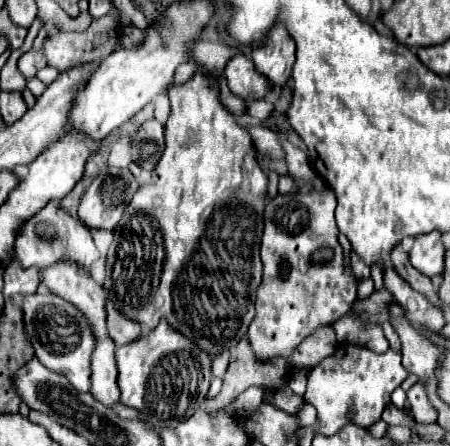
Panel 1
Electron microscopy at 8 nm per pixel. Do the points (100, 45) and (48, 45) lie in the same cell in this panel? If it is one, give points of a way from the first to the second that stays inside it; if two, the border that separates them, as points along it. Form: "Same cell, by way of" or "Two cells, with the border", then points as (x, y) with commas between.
Same cell, by way of (91, 56), (51, 50)

